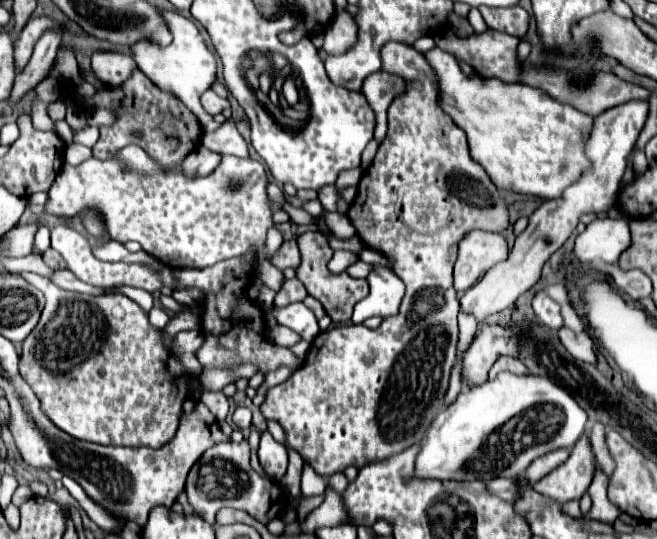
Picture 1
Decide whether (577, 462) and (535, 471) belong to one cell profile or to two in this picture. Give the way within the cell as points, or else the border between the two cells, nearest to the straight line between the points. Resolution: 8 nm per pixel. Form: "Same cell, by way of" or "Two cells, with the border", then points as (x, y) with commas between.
Two cells, with the border (533, 484), (544, 478), (544, 475), (547, 475), (552, 469), (564, 463), (570, 456), (571, 448)

